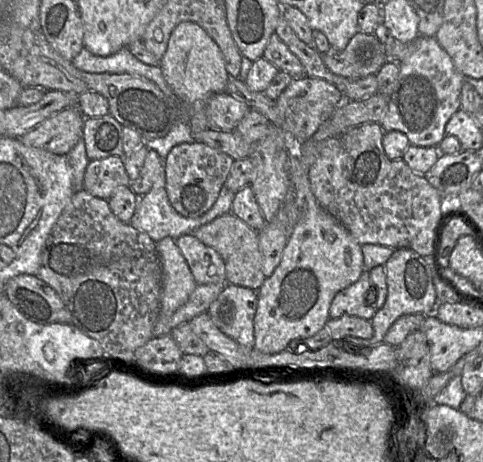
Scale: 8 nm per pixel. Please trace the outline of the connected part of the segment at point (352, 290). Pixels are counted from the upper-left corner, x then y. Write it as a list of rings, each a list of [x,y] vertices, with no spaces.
[[[365,269],[356,282],[335,295],[330,305],[330,318],[347,314],[371,321],[377,311],[366,301],[366,294],[371,285],[369,271]]]

